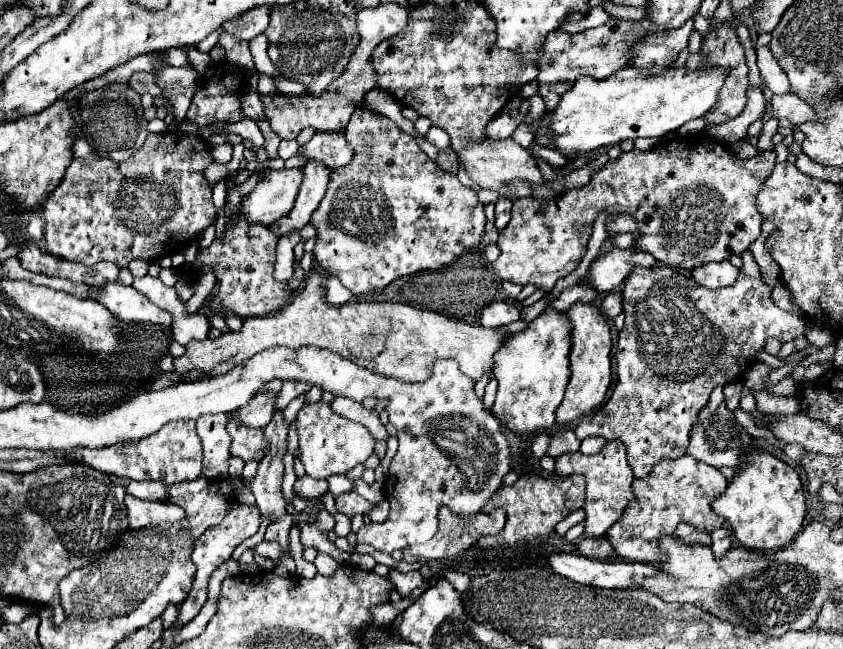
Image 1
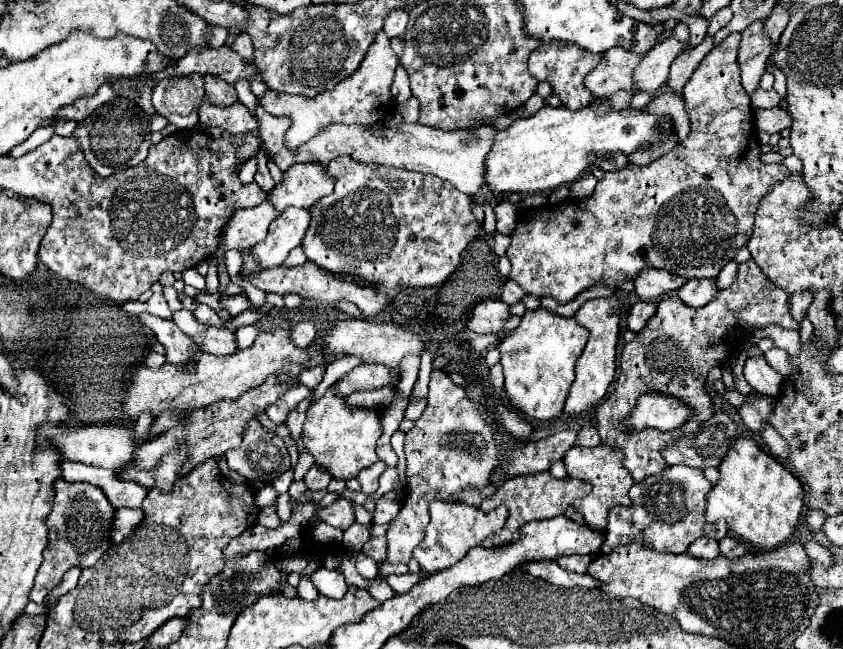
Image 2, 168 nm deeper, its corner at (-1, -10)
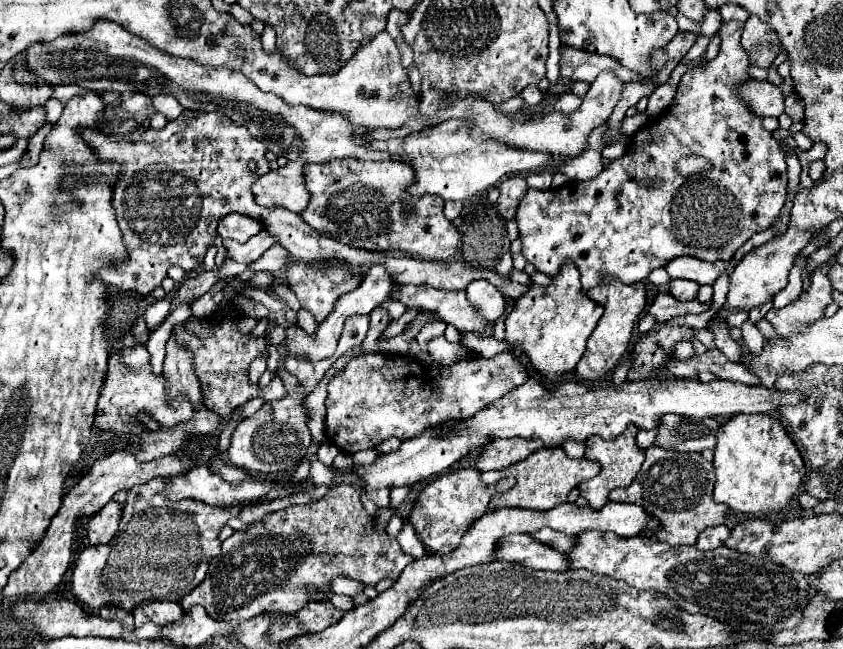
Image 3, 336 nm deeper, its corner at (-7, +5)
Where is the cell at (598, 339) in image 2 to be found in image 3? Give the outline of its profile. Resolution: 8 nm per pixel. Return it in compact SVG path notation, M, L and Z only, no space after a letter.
M603 281L601 285L589 289L587 295L593 301L601 303L605 307L605 313L599 319L595 331L591 333L591 337L587 341L587 351L583 353L581 361L577 363L575 375L579 379L599 379L607 371L611 371L619 363L619 359L623 357L623 353L627 351L633 325L635 325L637 317L645 311L645 305L647 305L647 289L645 289L643 283L621 285L621 281Z

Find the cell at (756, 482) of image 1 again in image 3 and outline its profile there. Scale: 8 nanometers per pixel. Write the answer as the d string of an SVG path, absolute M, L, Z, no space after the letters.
M739 413L721 425L713 449L717 473L713 499L739 513L773 513L783 509L797 493L805 477L803 459L787 435L783 423L771 415Z

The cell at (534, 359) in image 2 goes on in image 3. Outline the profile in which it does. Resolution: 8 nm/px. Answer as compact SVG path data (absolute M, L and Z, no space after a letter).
M565 261L561 273L557 273L547 287L531 283L527 293L515 299L513 311L505 319L505 333L511 345L519 345L529 355L533 367L541 375L555 381L567 377L575 369L601 315L603 307L581 291L579 269L573 261Z

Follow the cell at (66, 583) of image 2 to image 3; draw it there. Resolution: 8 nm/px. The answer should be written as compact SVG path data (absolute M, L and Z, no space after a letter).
M109 501L97 515L93 515L87 525L89 545L105 545L111 541L117 533L121 513L123 509L117 505L117 501Z

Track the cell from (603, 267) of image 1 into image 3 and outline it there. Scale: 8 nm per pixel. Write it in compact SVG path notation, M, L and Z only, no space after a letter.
M679 257L673 259L665 269L671 275L671 279L689 279L689 281L697 281L697 285L713 285L723 273L731 273L737 267L737 259L729 259L729 261L717 261L717 263L709 263L709 261L697 261L697 257Z

